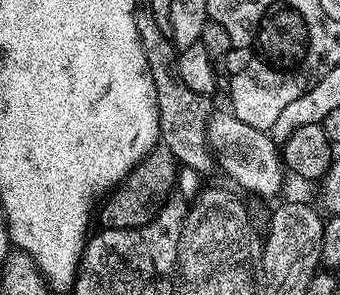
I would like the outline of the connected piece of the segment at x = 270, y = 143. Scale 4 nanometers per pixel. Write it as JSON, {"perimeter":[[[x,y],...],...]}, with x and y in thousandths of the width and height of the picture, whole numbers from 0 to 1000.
{"perimeter":[[[635,373],[612,403],[612,492],[624,498],[644,569],[650,563],[662,590],[697,624],[697,641],[721,637],[753,664],[812,664],[832,644],[841,573],[829,515],[788,447],[724,427],[724,414],[685,393],[679,376]]]}

